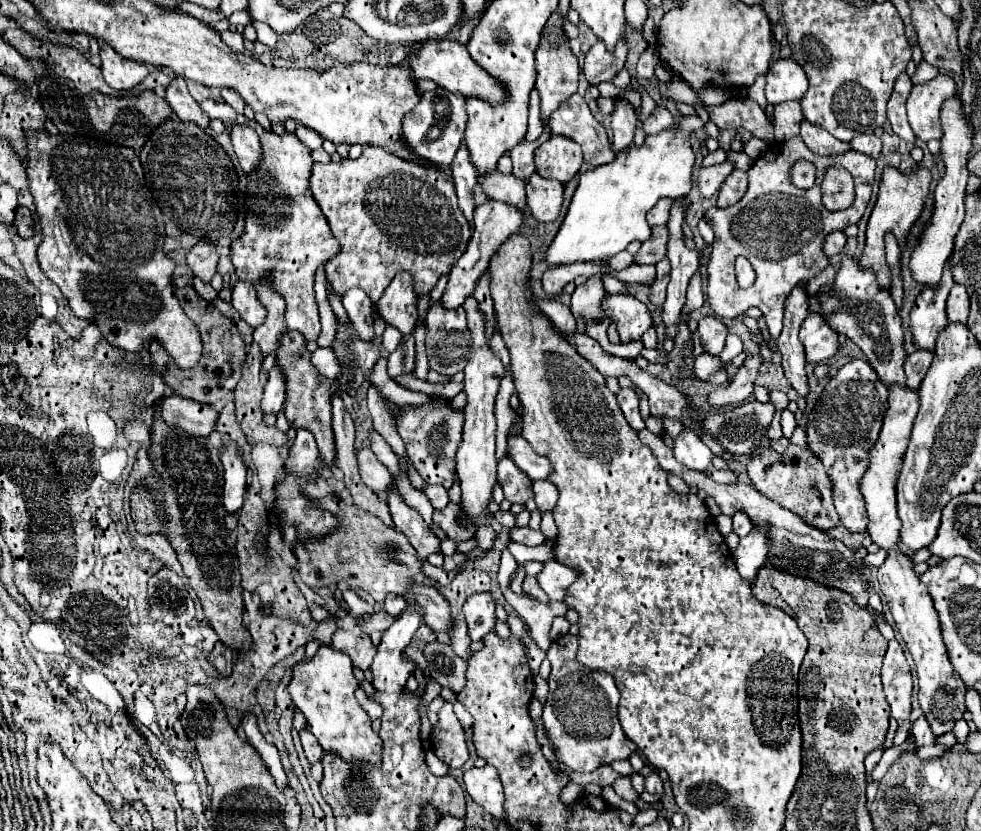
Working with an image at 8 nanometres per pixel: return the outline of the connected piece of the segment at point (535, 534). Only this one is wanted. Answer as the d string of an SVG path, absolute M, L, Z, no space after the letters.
M528 526L522 528L512 528L509 531L511 541L518 542L527 546L538 546L546 543L545 536L541 531L536 531Z

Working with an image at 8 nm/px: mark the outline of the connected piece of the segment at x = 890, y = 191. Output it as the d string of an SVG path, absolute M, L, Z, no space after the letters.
M885 167L883 169L883 177L879 183L879 195L877 195L877 203L871 211L869 223L867 223L867 241L859 259L861 269L873 271L877 277L877 283L881 285L881 289L891 289L893 281L891 281L891 269L887 265L885 259L885 235L893 233L901 251L905 251L907 245L907 237L911 233L911 227L915 225L915 221L919 219L923 207L925 207L925 199L929 195L929 183L931 183L931 173L927 169L919 169L911 175L903 175L901 171L893 169L893 167Z

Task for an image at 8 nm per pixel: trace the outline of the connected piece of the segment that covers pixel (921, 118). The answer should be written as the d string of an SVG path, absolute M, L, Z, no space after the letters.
M939 73L935 79L915 85L909 101L907 101L907 115L909 123L921 141L939 141L943 137L941 127L941 107L947 99L955 97L957 87L951 75Z

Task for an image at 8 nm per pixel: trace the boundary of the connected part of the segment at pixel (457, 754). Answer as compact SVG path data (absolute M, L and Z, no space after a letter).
M445 701L438 712L437 727L431 731L431 745L435 755L445 761L451 769L459 769L469 761L469 747L465 729L459 723L453 705Z

